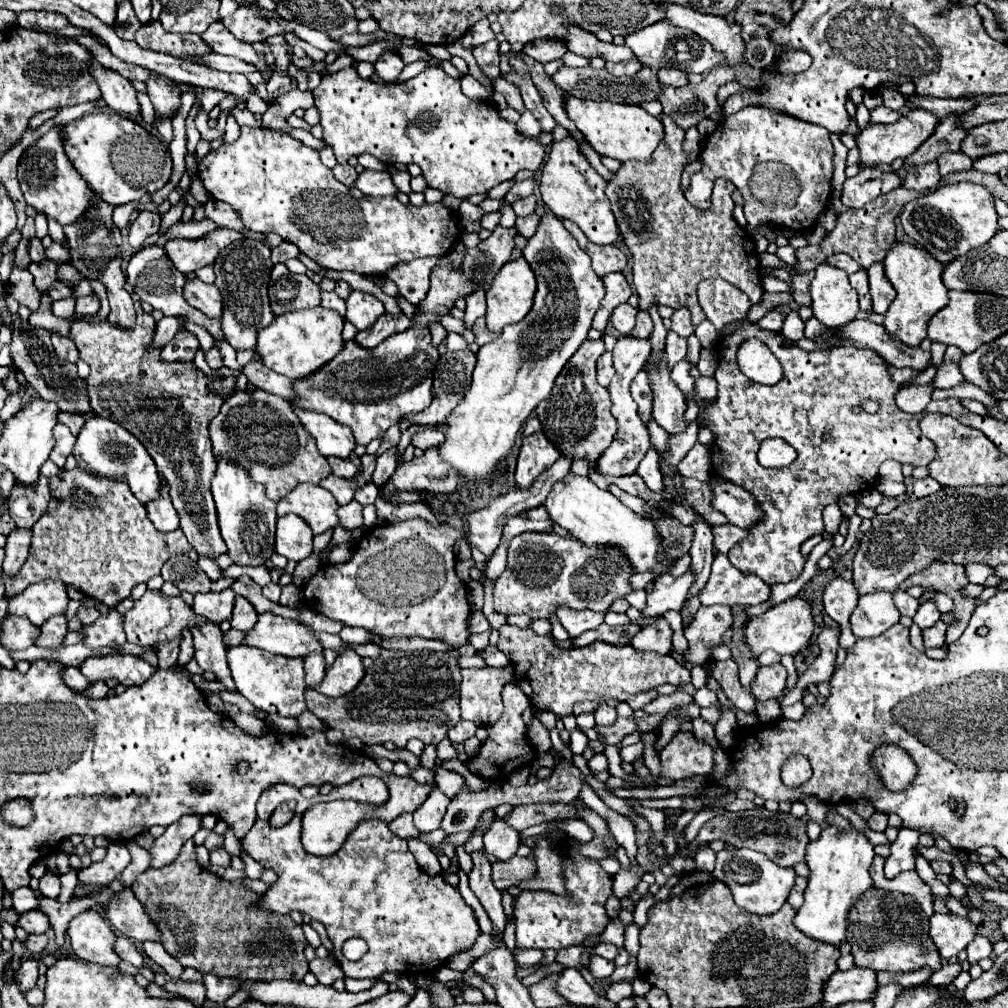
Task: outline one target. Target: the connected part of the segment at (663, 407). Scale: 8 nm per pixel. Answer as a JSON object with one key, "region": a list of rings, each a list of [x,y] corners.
{"region":[[[662,351],[658,359],[658,367],[648,371],[648,381],[654,391],[654,421],[666,429],[668,433],[684,431],[684,411],[686,411],[686,395],[674,383],[670,369],[666,365],[666,353]]]}

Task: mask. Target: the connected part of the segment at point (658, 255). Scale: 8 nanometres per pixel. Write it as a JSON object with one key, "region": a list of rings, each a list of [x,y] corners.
{"region":[[[662,115],[664,125],[664,139],[656,147],[650,161],[624,161],[614,177],[606,185],[606,195],[612,203],[612,211],[618,223],[618,231],[632,255],[632,273],[634,273],[634,289],[638,291],[638,307],[648,311],[652,305],[668,305],[672,309],[686,305],[690,309],[692,324],[699,325],[706,319],[702,307],[698,305],[696,285],[706,277],[722,277],[734,283],[740,291],[744,291],[752,303],[760,303],[762,299],[762,285],[760,285],[760,261],[756,251],[754,237],[744,231],[736,219],[732,217],[734,201],[732,201],[732,183],[718,179],[714,185],[714,201],[710,209],[698,209],[686,201],[680,189],[680,177],[686,165],[698,159],[698,153],[686,153],[682,147],[686,131],[680,129],[668,115]]]}

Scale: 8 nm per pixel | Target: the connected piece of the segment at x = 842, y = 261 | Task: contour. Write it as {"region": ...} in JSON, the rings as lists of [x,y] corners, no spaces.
{"region":[[[832,255],[832,257],[828,257],[828,261],[826,263],[830,263],[830,265],[834,265],[834,267],[840,267],[840,269],[844,269],[846,273],[856,273],[856,271],[860,271],[862,267],[852,259],[852,257],[848,257],[848,255]]]}

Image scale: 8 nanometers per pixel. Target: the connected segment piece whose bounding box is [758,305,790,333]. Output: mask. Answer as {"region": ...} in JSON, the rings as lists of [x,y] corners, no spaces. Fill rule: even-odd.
{"region":[[[780,305],[774,313],[768,313],[764,319],[760,319],[760,321],[758,321],[758,325],[760,325],[760,327],[764,327],[764,329],[770,329],[770,331],[780,333],[780,331],[782,331],[782,323],[784,323],[782,319],[786,317],[786,313],[789,311],[790,307],[788,307],[788,305],[784,305],[784,307]]]}

